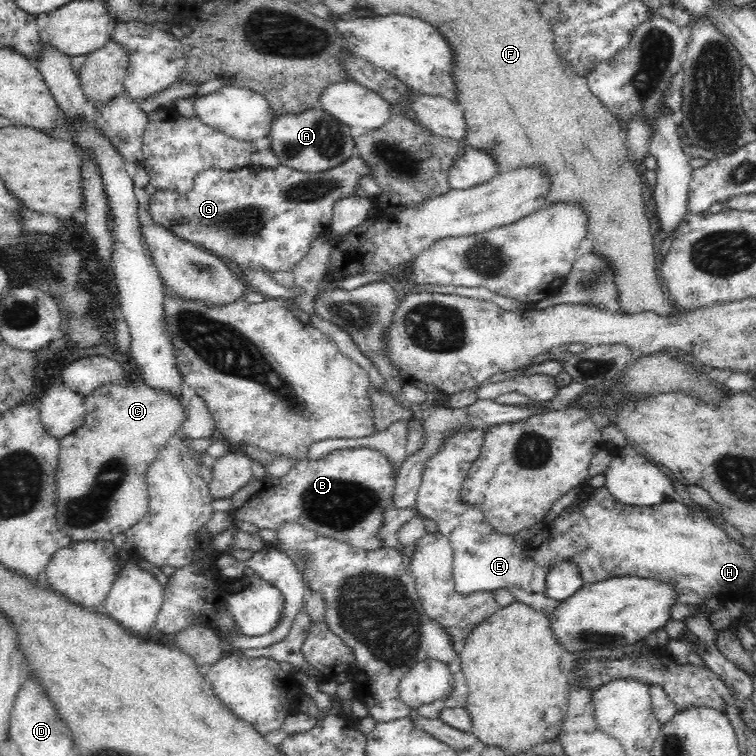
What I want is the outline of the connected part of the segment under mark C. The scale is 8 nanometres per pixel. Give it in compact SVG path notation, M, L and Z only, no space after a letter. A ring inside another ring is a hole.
M139 374L128 377L124 383L101 384L84 397L83 405L85 418L82 426L59 440L56 520L58 528L73 541L112 540L118 534L125 534L146 516L149 509L146 470L157 460L168 439L180 433L189 407L184 398L146 386Z

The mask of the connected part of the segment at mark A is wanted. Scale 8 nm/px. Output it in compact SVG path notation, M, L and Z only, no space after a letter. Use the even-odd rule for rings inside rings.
M316 106L300 114L281 114L274 117L267 136L270 136L270 148L278 157L279 164L289 166L302 173L318 173L331 170L354 155L355 142L350 132L349 126L344 125L343 122L327 113L326 110Z

